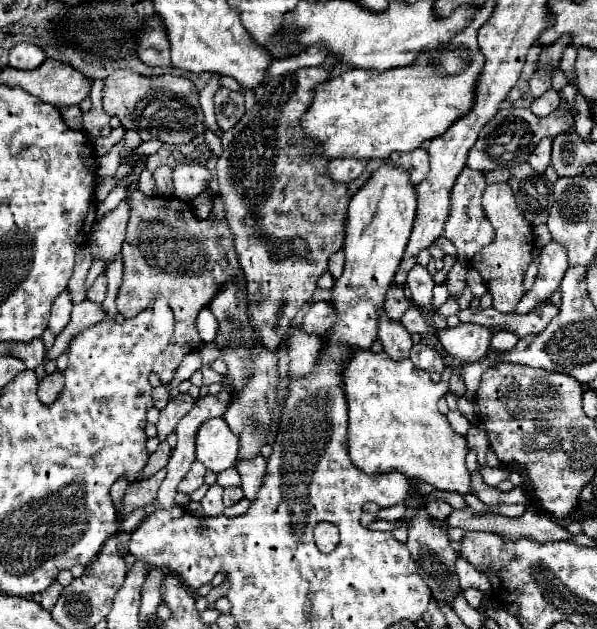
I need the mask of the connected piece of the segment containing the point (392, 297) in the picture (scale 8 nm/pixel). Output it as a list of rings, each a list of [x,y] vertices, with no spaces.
[[[391,286],[387,292],[387,300],[385,300],[385,314],[389,320],[393,322],[401,322],[403,312],[407,312],[407,308],[411,308],[413,302],[409,298],[405,298],[403,294],[403,286]]]

